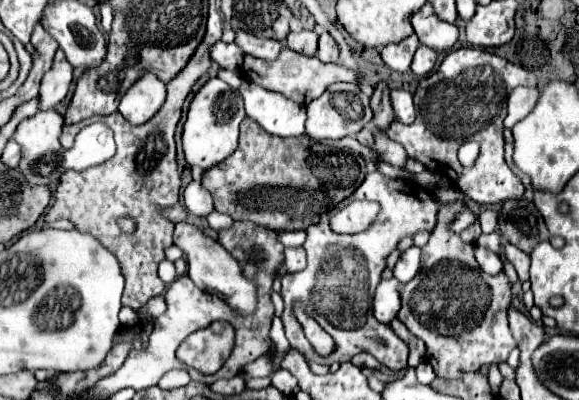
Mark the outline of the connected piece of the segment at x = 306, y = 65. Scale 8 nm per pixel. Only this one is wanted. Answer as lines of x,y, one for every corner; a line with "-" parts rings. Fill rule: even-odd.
283,49
275,61
263,61
263,59
245,55
241,71
243,71
243,77
261,83
261,87
267,87
269,91
283,93
283,95
287,95
287,99
291,99
299,105
311,103
329,85
333,85
337,81
351,81
351,83
357,81
357,73
351,69
345,69
345,67
335,65
335,63
321,63
317,57
307,57
307,55
295,53
291,49

